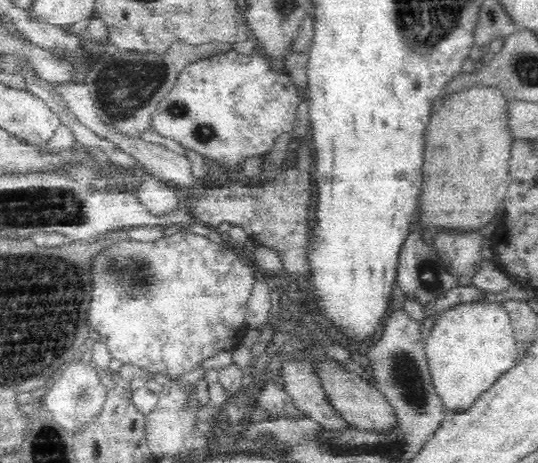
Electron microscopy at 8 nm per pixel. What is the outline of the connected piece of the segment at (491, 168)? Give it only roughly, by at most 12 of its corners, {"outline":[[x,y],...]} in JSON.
{"outline":[[443,99],[425,130],[421,224],[470,233],[509,186],[507,102]]}

